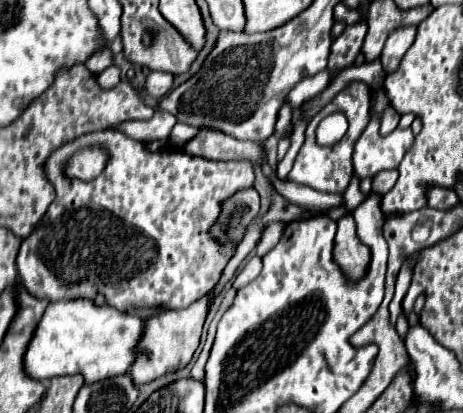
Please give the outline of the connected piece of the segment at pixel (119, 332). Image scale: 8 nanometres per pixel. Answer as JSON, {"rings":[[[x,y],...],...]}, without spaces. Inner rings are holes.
{"rings":[[[87,298],[49,302],[23,356],[25,372],[33,380],[83,374],[85,382],[125,374],[133,364],[133,348],[137,346],[141,330],[143,320],[139,316],[121,314],[111,306],[95,306],[93,300]]]}

